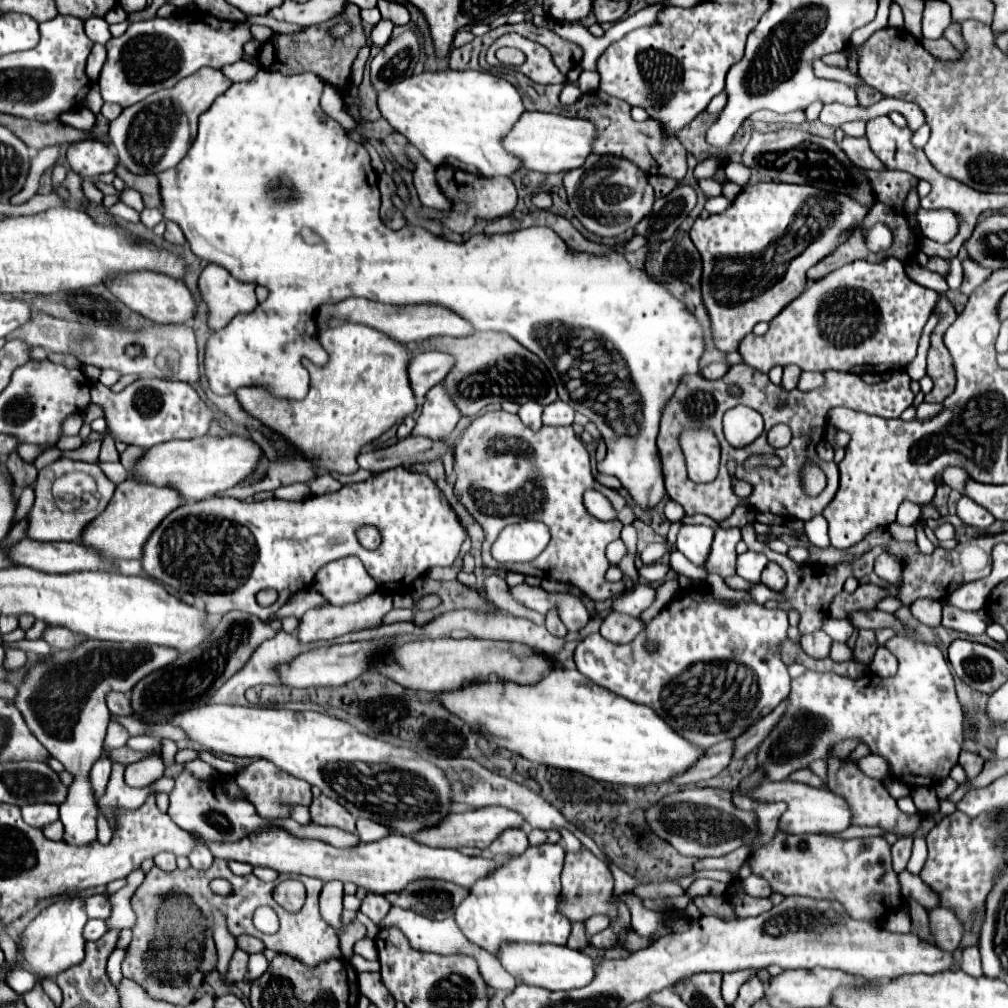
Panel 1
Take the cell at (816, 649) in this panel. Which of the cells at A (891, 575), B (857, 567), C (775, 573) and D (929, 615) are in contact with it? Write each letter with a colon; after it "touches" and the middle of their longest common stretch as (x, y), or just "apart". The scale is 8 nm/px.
A: apart
B: touches (811, 633)
C: apart
D: apart

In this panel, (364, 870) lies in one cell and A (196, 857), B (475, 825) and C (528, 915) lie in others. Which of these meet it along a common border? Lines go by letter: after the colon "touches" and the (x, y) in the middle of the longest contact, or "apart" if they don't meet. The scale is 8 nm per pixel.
A: touches (209, 849)
B: touches (432, 846)
C: touches (485, 875)

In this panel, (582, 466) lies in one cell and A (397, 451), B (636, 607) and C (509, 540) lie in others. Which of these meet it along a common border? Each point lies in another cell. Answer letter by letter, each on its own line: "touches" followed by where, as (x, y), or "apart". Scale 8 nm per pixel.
A: touches (453, 461)
B: touches (618, 595)
C: touches (520, 561)

